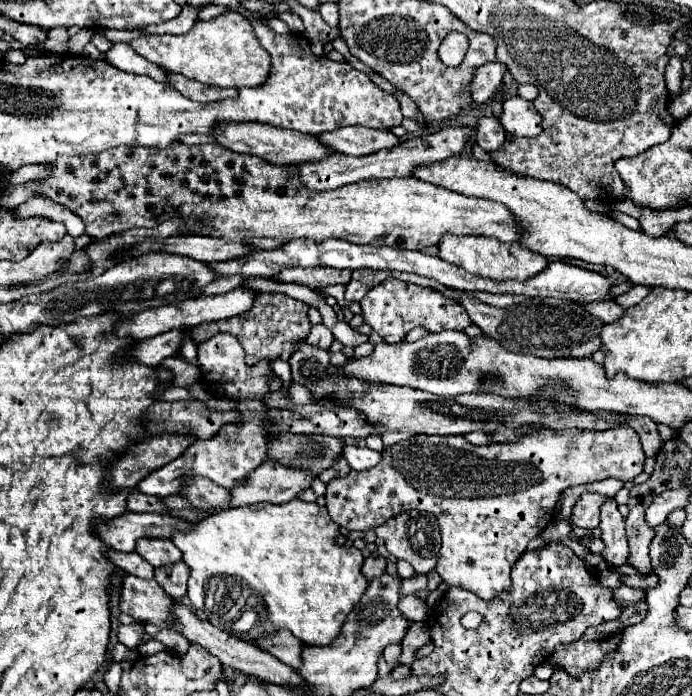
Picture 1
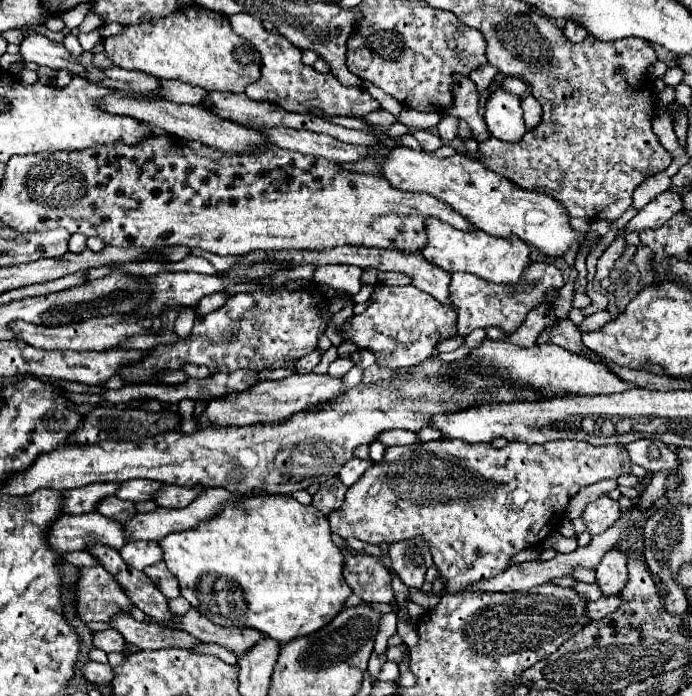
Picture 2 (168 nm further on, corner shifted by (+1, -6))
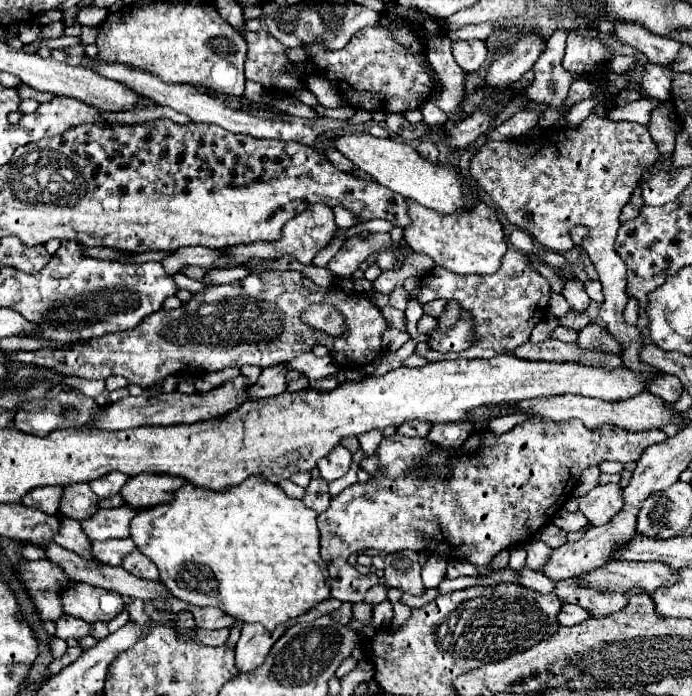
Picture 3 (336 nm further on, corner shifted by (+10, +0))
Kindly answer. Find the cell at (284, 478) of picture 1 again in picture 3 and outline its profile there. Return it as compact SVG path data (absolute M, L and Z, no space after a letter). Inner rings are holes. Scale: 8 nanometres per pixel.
M128 506L98 510L90 518L82 520L82 530L90 540L110 540L110 538L128 538L130 520L138 510L130 510Z

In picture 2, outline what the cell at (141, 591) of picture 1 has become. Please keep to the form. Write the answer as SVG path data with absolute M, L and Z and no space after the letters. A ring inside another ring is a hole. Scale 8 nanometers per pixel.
M101 566L83 568L75 592L79 618L85 622L109 622L121 612L131 616L135 608L121 584Z

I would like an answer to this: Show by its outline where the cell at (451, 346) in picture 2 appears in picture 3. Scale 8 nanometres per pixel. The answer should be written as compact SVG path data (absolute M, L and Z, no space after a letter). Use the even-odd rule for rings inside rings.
M388 329L382 336L382 347L386 354L397 351L410 340L407 332L400 332L397 329Z

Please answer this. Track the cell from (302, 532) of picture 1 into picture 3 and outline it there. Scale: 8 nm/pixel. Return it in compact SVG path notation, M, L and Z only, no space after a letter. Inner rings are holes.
M250 476L242 484L222 492L186 482L172 502L142 508L130 522L130 538L136 548L158 566L160 582L164 582L176 598L192 606L216 606L244 624L258 622L272 630L330 598L330 586L326 582L329 572L320 555L316 516L318 514L306 508L302 500L286 496L278 484L262 476Z

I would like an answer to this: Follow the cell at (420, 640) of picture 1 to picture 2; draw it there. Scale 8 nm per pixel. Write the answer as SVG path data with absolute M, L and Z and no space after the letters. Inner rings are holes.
M387 660L387 662L383 664L383 668L381 668L381 672L379 672L377 680L397 680L397 676L399 676L397 662L391 662L391 660Z

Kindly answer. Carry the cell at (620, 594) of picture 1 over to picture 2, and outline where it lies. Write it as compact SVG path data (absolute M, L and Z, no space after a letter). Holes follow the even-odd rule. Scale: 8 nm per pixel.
M615 594L615 596L603 596L603 598L595 600L595 602L589 602L589 618L591 620L605 618L611 612L615 612L619 606L621 606L621 596L619 594Z

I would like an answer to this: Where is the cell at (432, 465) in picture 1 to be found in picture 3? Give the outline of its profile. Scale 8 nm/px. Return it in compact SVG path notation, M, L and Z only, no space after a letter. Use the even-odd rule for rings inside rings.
M528 420L528 422L522 422L518 424L516 428L512 428L510 432L504 432L500 436L494 436L490 432L484 432L484 434L472 434L460 448L450 448L446 450L448 456L450 456L450 468L452 468L452 478L448 482L442 482L438 478L434 478L430 472L428 472L428 478L418 478L416 474L416 468L414 464L416 462L424 462L424 454L428 452L428 448L432 446L428 438L408 438L408 436L400 436L400 434L392 434L392 436L384 436L380 448L378 448L378 456L380 456L380 464L384 464L384 476L376 476L372 480L368 480L366 484L354 484L350 488L346 488L344 492L340 492L338 496L332 498L330 502L330 508L326 512L322 512L318 516L318 528L320 528L320 554L322 554L322 559L327 564L328 570L330 570L330 594L332 598L340 600L340 602L362 602L364 594L374 586L378 584L378 578L376 576L360 576L360 572L354 568L354 566L347 564L348 558L352 554L356 554L358 550L364 550L364 548L376 548L376 550L428 550L428 552L434 552L434 554L442 554L450 560L468 560L470 564L486 564L490 558L494 558L498 552L502 552L504 548L510 548L510 546L520 546L520 544L526 544L542 526L546 526L552 516L566 504L566 500L572 496L572 490L576 486L576 482L580 480L580 474L584 468L588 466L596 466L604 460L616 460L616 462L638 462L642 452L660 442L660 440L666 440L666 434L662 430L648 430L648 432L624 432L622 428L614 428L612 424L604 424L596 430L590 430L586 428L580 420L566 420L562 424L558 422L544 422L544 420Z

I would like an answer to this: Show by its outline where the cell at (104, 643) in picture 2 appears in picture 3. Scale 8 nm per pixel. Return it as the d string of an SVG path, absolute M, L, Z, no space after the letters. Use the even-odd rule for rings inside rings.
M62 614L58 620L54 620L54 624L56 624L56 636L62 640L88 636L88 628L92 628L88 622L80 618L72 618L68 614Z

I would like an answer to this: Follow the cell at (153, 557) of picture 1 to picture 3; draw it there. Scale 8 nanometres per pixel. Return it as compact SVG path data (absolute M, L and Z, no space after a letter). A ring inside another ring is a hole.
M122 538L122 540L104 540L104 542L90 542L92 546L92 556L94 560L100 560L100 564L108 566L118 566L120 560L132 552L136 546L132 544L132 538Z

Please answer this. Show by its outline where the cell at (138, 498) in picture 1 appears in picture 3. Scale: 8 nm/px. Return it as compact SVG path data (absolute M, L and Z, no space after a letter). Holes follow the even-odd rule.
M70 484L62 492L58 510L64 512L64 516L68 518L84 520L86 516L92 516L92 512L98 510L96 502L98 502L98 496L90 492L88 484Z

